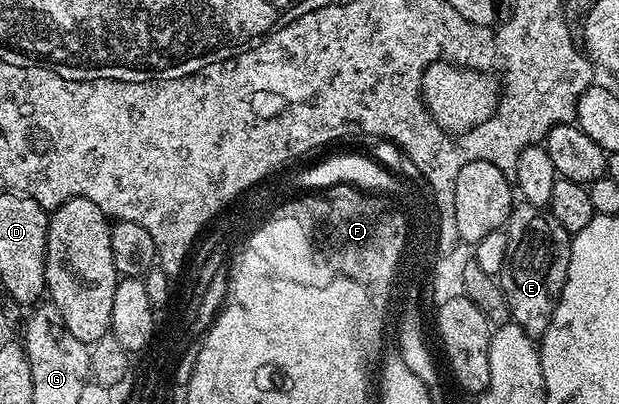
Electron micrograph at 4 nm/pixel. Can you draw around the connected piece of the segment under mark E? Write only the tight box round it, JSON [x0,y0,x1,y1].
[498,201,572,337]

